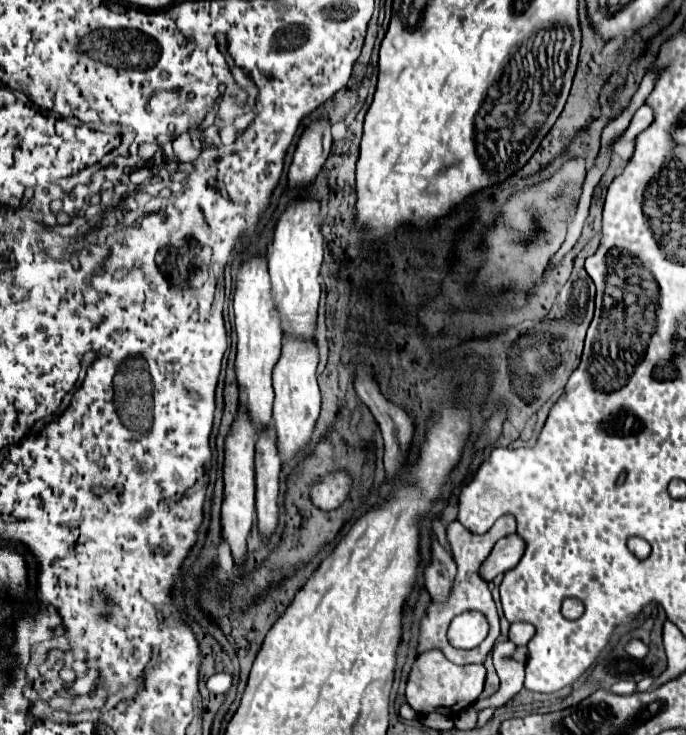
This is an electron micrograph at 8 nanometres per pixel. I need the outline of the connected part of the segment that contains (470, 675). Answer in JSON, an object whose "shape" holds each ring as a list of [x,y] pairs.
{"shape":[[[426,651],[418,655],[418,659],[410,669],[408,683],[406,683],[406,701],[418,715],[438,711],[452,717],[454,713],[468,709],[480,697],[484,689],[484,679],[486,679],[486,669],[482,664],[458,667],[450,663],[440,651]]]}

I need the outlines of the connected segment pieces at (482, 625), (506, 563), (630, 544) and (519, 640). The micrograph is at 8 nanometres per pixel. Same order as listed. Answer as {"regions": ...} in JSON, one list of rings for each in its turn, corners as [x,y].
{"regions":[[[[467,611],[454,618],[450,625],[450,643],[456,647],[476,647],[486,637],[488,623],[480,612]]],[[[518,533],[502,537],[490,551],[486,563],[482,565],[482,577],[486,581],[492,581],[498,573],[504,573],[510,567],[514,567],[522,559],[524,549],[526,543],[522,541],[522,537],[518,537]]],[[[630,537],[627,541],[627,547],[640,560],[646,559],[651,553],[649,543],[640,537]]],[[[516,621],[510,627],[510,641],[516,645],[526,645],[532,639],[532,635],[534,635],[534,627],[530,627],[530,623]]]]}

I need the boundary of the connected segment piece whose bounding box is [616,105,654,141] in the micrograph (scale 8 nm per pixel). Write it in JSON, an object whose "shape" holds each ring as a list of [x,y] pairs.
{"shape":[[[642,105],[638,111],[636,111],[636,115],[632,117],[632,121],[630,121],[630,127],[616,139],[616,141],[624,141],[624,139],[634,139],[640,131],[644,131],[650,123],[654,121],[654,115],[652,115],[652,111],[650,111],[650,107],[646,107],[646,105]]]}

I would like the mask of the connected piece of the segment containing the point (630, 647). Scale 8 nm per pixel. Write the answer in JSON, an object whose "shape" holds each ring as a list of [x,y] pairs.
{"shape":[[[630,639],[624,649],[626,649],[626,653],[630,653],[630,655],[636,657],[636,659],[646,657],[646,653],[648,653],[648,647],[646,647],[642,641],[638,641],[638,639]]]}

